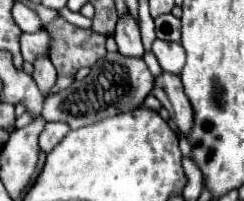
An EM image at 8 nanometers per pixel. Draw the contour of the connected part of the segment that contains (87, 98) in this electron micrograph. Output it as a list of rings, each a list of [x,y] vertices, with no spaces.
[[[119,51],[107,53],[91,67],[91,73],[83,81],[75,81],[67,91],[45,97],[41,115],[45,121],[63,121],[71,125],[71,129],[79,129],[83,125],[139,107],[151,93],[153,83],[155,81],[141,57],[125,57]]]

